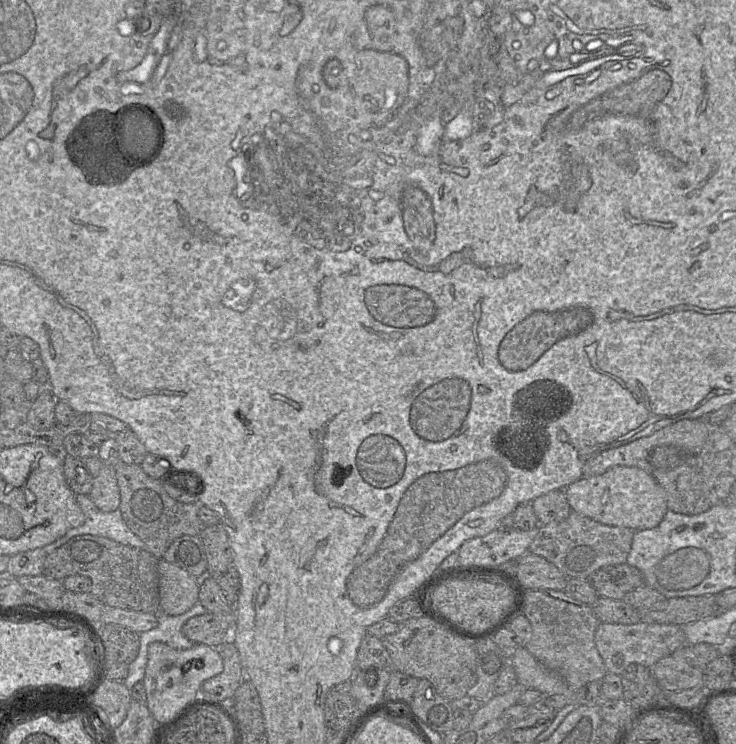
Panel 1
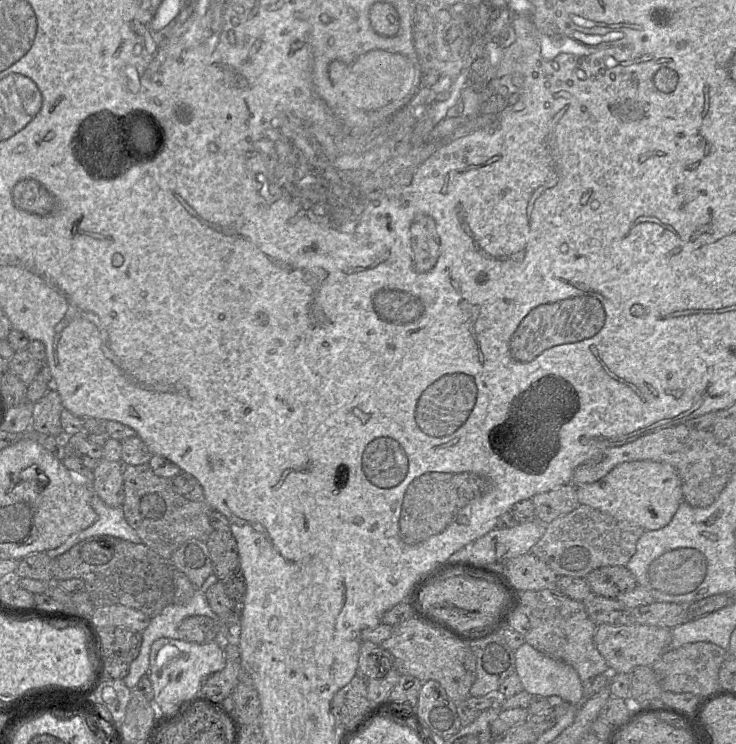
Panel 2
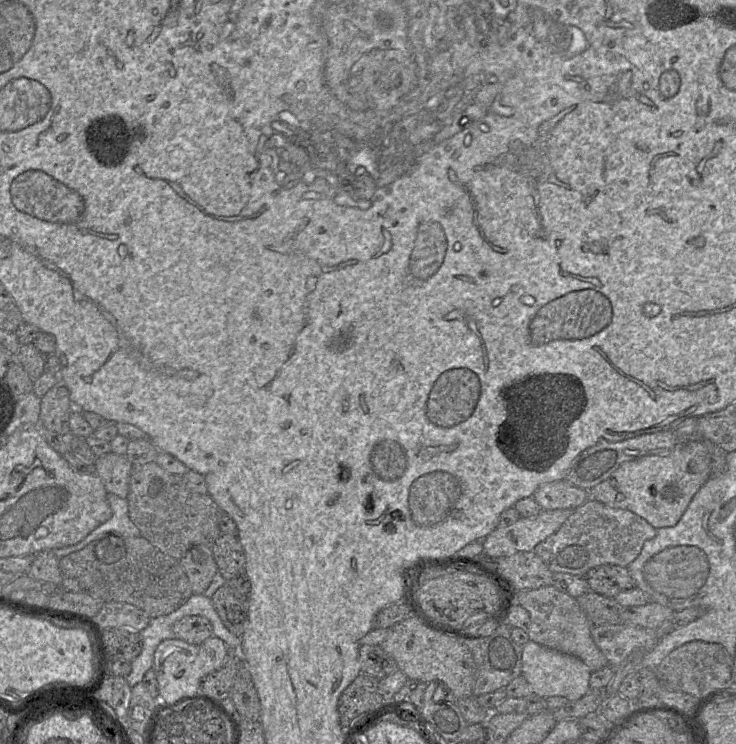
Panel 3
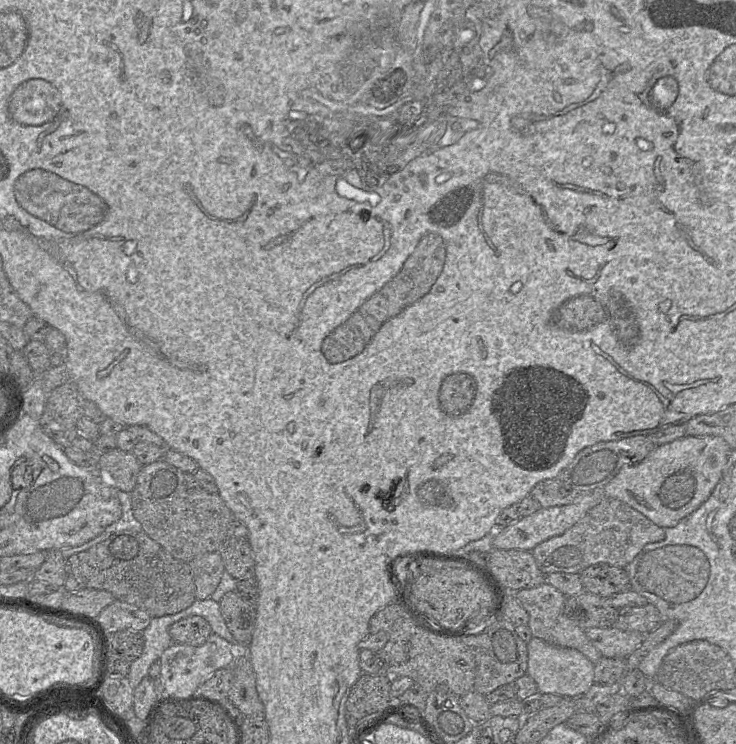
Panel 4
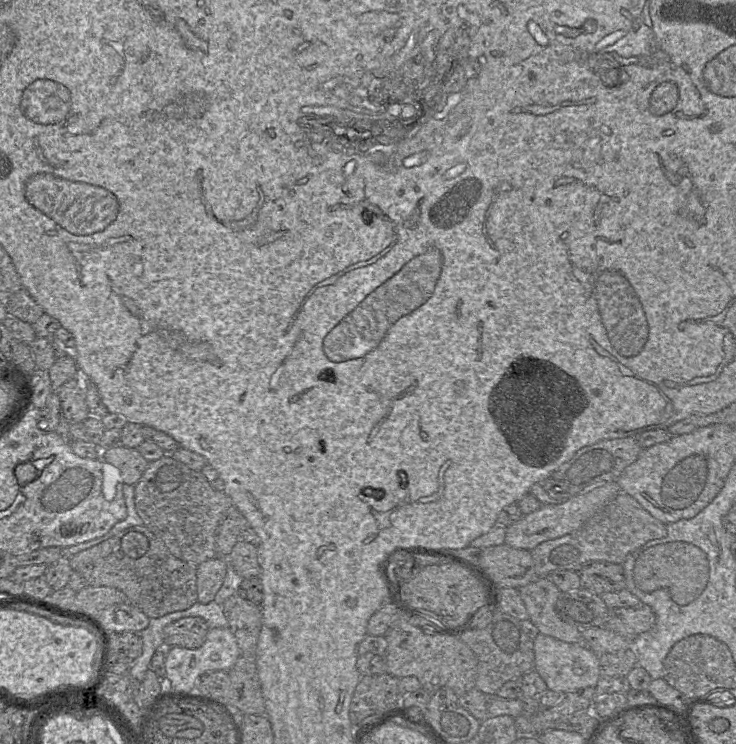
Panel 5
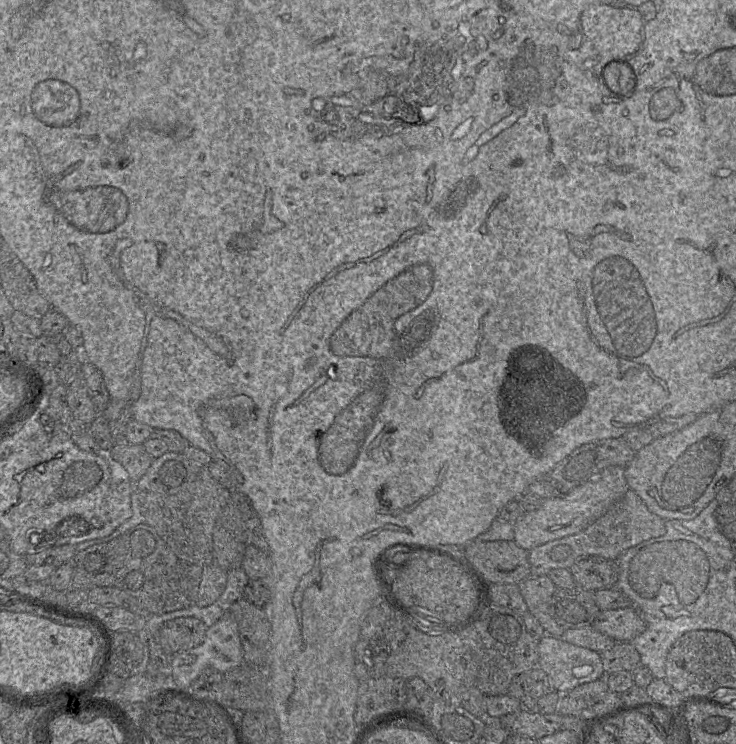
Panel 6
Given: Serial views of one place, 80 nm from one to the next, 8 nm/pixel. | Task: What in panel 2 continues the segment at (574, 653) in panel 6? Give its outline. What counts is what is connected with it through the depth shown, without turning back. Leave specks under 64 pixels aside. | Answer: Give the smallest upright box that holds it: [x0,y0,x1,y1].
[515,643,584,705]

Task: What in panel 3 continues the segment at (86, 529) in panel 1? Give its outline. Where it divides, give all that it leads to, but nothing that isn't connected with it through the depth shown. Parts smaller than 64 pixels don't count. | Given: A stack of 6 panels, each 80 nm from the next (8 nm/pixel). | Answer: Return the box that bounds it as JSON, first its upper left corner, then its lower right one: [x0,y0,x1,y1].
[50,494,141,559]

